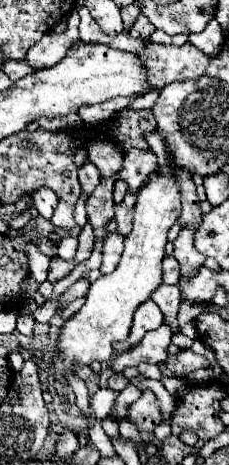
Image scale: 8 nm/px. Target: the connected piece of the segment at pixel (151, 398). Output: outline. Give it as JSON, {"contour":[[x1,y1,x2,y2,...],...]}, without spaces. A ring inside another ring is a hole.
{"contour":[[145,389,141,393,141,397,129,407,129,421,133,421,141,433,141,439,145,443,151,443,155,441,155,435,153,435,153,429,163,421,163,415,161,415,161,409,159,409,159,401,157,397]]}

